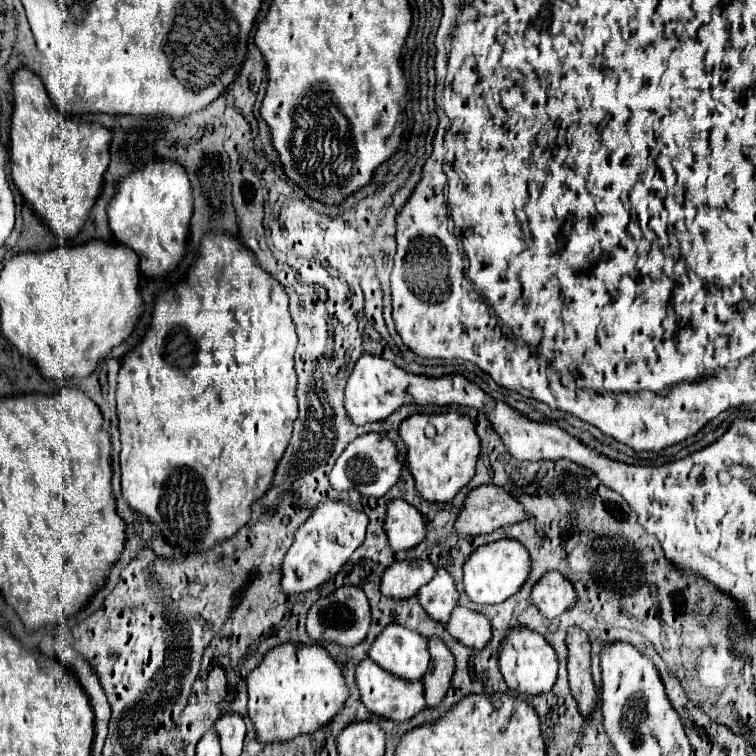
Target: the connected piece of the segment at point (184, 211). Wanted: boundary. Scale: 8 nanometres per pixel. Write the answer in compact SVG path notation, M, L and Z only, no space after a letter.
M158 160L144 170L126 176L108 204L114 240L134 248L146 278L164 278L178 268L186 254L186 238L192 218L192 188L186 170L178 162Z

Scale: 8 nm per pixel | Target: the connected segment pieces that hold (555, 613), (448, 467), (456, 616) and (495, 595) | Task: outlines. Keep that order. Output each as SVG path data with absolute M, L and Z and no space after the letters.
M546 572L532 590L532 600L546 618L558 618L576 606L576 590L560 572Z
M460 412L414 414L400 426L406 444L408 468L416 480L416 490L430 502L452 502L454 496L474 478L480 454L480 436L470 416Z
M454 608L450 622L446 624L448 632L460 640L464 646L482 650L492 636L492 624L482 612L474 612L468 608Z
M504 538L504 540L492 542L492 544L484 544L476 552L472 552L472 556L464 564L466 594L470 596L470 600L474 604L480 604L480 606L500 604L522 588L522 584L530 576L530 566L532 566L530 554L514 538Z

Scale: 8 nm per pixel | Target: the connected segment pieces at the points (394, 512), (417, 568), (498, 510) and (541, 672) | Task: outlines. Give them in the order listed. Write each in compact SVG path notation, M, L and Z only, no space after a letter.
M392 500L388 504L388 514L384 520L384 530L392 550L416 548L426 538L426 520L420 510L416 510L406 500Z
M402 560L394 562L382 576L382 594L394 600L416 596L418 590L434 578L436 566L422 560Z
M486 484L478 486L466 500L464 510L454 522L454 530L468 536L488 534L526 520L522 504L504 488Z
M520 624L508 632L508 636L502 644L498 662L500 662L500 672L502 672L508 688L522 692L522 694L550 692L558 678L558 656L554 652L554 648L538 632L524 628Z

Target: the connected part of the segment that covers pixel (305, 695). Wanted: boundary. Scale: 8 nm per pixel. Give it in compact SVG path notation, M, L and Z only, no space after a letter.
M280 644L248 676L248 716L262 742L284 742L320 730L344 708L348 696L340 666L318 644Z

